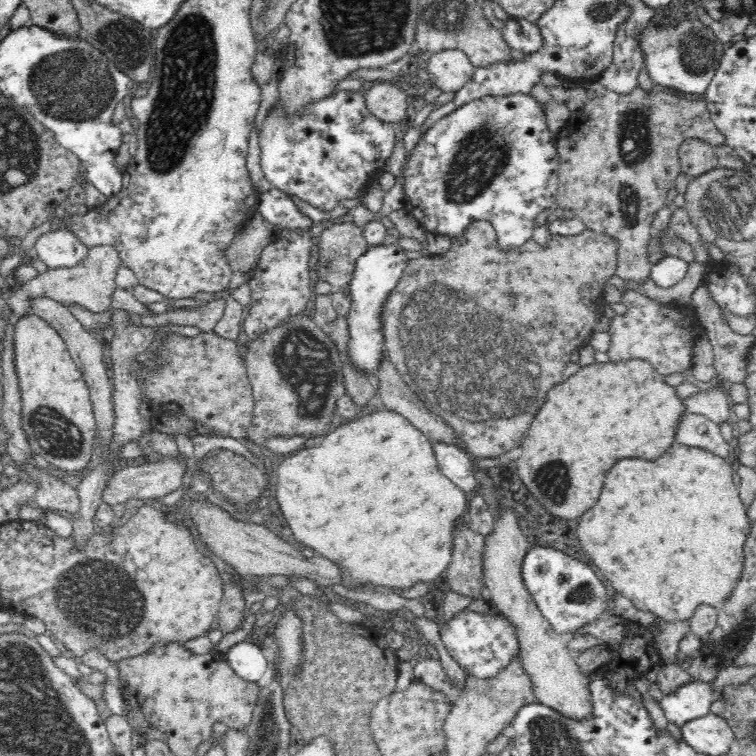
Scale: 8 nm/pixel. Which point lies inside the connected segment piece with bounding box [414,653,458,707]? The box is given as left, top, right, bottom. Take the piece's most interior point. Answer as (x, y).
(430, 670)

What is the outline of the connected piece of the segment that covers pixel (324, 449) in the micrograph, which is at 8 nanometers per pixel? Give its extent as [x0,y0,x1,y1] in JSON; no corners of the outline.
[276,407,469,590]

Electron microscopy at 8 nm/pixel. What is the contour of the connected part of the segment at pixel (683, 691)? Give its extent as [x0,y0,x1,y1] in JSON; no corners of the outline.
[659,678,721,727]

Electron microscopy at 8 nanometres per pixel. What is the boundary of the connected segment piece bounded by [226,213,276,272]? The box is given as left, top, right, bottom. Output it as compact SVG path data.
M260 213L256 214L246 228L237 233L237 238L226 252L232 272L248 272L257 263L262 247L271 241L274 232L273 224Z

